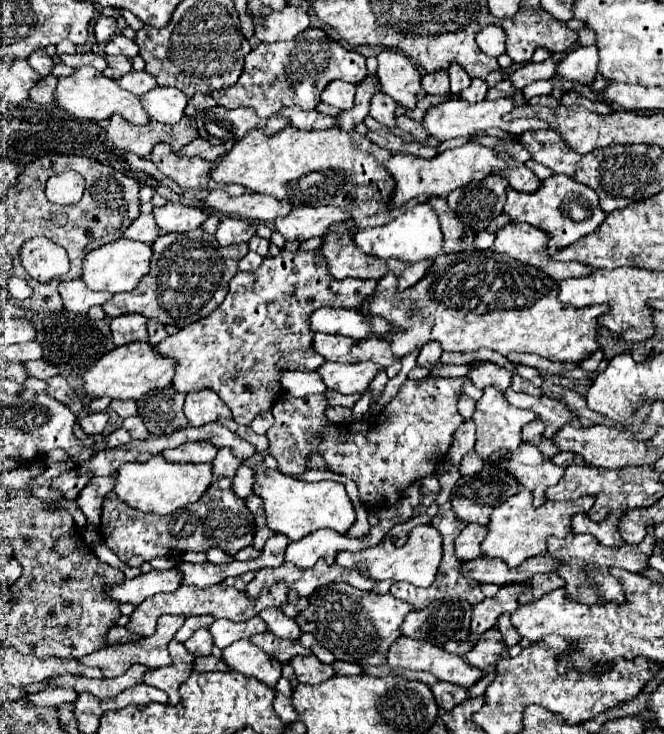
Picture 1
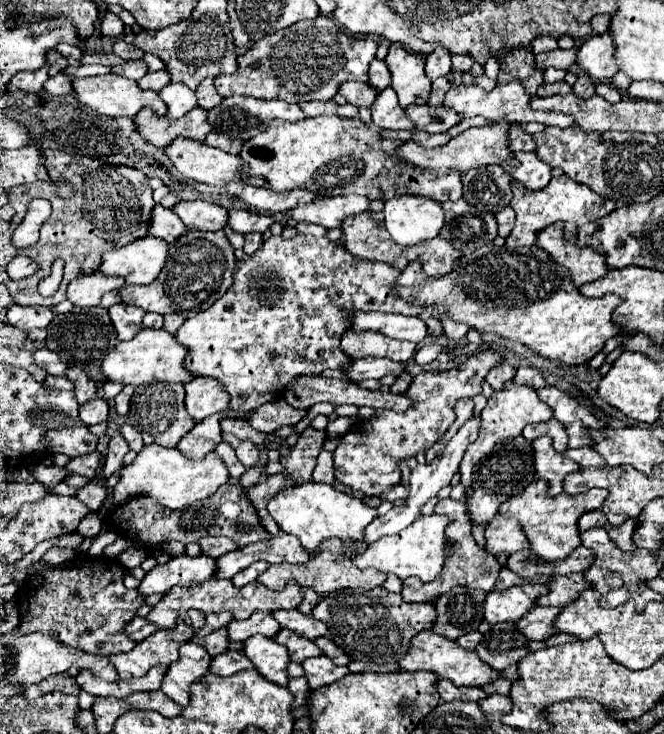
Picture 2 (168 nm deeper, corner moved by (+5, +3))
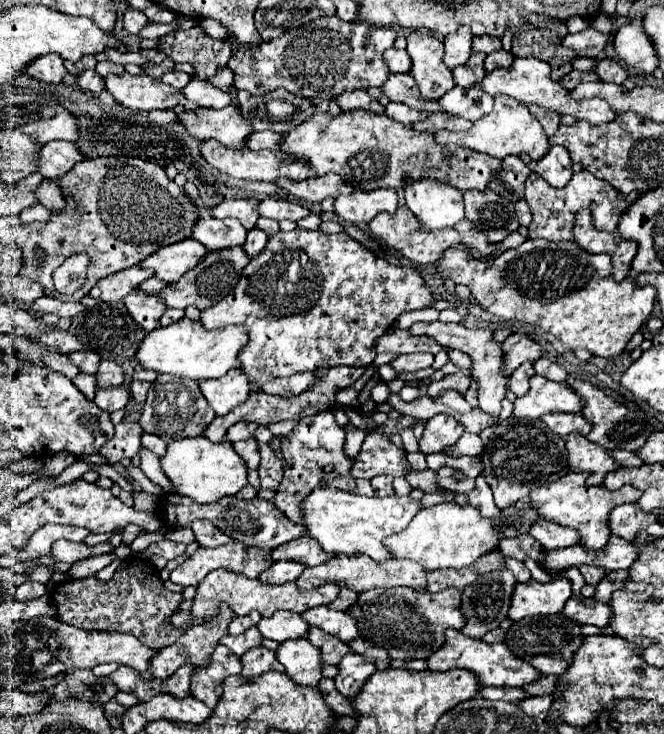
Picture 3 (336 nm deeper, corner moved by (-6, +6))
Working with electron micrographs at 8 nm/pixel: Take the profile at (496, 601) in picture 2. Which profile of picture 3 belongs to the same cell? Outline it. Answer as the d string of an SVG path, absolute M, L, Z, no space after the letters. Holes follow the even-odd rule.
M558 578L548 584L540 584L536 580L516 584L508 618L518 622L526 616L556 614L564 608L570 596L572 596L572 584L568 578Z

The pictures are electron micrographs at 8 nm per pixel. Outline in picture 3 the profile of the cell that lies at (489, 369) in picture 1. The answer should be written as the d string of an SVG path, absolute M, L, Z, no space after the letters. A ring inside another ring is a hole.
M524 362L520 368L516 368L516 372L510 374L508 378L508 386L516 396L524 396L528 392L528 378L534 376L534 368L532 362Z

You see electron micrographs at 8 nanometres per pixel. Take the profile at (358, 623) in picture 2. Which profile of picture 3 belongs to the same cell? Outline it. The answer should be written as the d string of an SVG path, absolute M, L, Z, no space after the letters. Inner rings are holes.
M406 586L394 588L376 588L360 592L356 602L348 608L348 614L358 622L360 636L374 646L384 648L390 658L426 660L444 644L444 630L460 630L466 624L466 618L460 612L460 592L456 588L446 588L438 594L414 592Z

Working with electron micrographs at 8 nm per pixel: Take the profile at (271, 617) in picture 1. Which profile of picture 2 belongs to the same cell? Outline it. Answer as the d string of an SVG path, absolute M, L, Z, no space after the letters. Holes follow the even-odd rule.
M273 611L273 617L281 623L281 627L297 631L299 635L305 635L307 639L325 637L329 633L327 623L311 619L311 617L303 615L301 611Z

